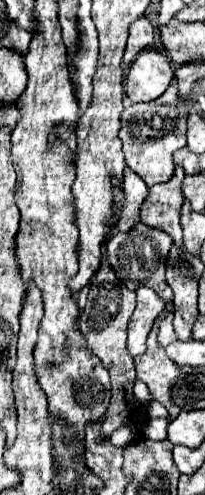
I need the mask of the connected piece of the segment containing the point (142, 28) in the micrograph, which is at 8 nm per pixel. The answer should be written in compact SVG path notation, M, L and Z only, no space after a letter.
M140 17L138 21L130 25L130 37L128 37L126 53L124 53L124 63L130 65L136 59L136 55L142 49L146 49L150 43L154 43L154 29L146 17Z

